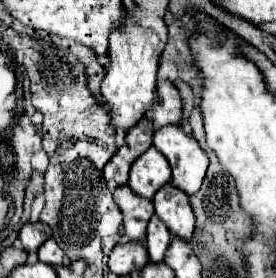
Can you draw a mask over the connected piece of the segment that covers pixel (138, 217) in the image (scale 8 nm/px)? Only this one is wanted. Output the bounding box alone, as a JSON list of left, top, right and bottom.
[114,184,154,240]

